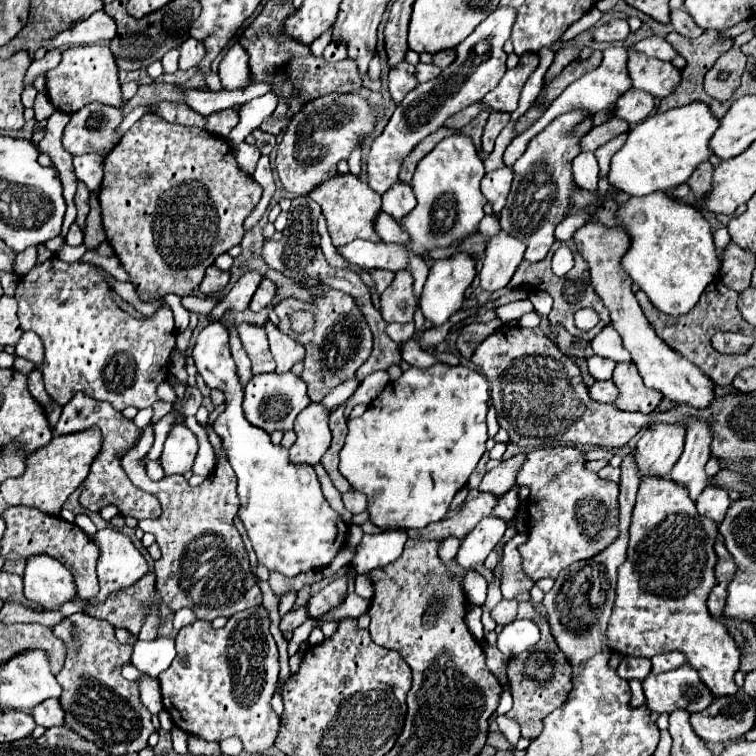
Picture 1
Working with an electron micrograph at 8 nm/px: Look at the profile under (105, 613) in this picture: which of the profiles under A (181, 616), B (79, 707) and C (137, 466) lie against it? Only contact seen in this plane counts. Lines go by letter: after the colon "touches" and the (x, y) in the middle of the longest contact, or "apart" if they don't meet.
A: apart
B: touches (100, 618)
C: touches (151, 606)

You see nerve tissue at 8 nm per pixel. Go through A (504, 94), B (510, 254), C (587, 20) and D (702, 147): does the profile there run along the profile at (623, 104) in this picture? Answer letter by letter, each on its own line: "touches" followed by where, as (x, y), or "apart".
A: apart
B: apart
C: apart
D: touches (641, 120)

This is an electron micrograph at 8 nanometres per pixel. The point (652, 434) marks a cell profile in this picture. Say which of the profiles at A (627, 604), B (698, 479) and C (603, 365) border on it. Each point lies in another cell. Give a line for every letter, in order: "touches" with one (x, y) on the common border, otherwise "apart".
A: touches (653, 476)
B: touches (679, 454)
C: apart

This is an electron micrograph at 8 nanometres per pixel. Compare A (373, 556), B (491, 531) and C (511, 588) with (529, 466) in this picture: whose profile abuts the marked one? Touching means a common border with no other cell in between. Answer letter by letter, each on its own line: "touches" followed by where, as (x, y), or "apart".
A: apart
B: apart
C: touches (519, 560)

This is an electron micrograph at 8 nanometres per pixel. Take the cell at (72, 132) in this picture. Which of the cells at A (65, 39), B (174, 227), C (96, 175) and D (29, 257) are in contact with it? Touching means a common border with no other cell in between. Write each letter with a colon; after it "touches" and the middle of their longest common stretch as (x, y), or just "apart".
A: apart
B: touches (113, 146)
C: touches (86, 153)
D: apart

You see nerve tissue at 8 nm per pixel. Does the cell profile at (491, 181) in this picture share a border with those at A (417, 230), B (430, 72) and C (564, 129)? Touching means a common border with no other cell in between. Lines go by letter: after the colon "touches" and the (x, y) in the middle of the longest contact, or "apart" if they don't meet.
A: touches (480, 189)
B: apart
C: touches (509, 192)

